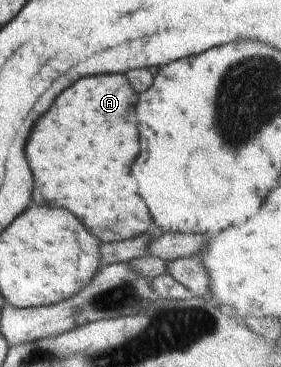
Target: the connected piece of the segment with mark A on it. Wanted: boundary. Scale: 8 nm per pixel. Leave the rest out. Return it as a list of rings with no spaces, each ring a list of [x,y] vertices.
[[[125,75],[93,76],[63,90],[49,112],[35,124],[25,146],[25,158],[33,172],[33,203],[70,210],[101,243],[114,243],[141,236],[153,224],[147,204],[135,190],[131,168],[139,156],[139,129],[133,124],[138,94]]]

